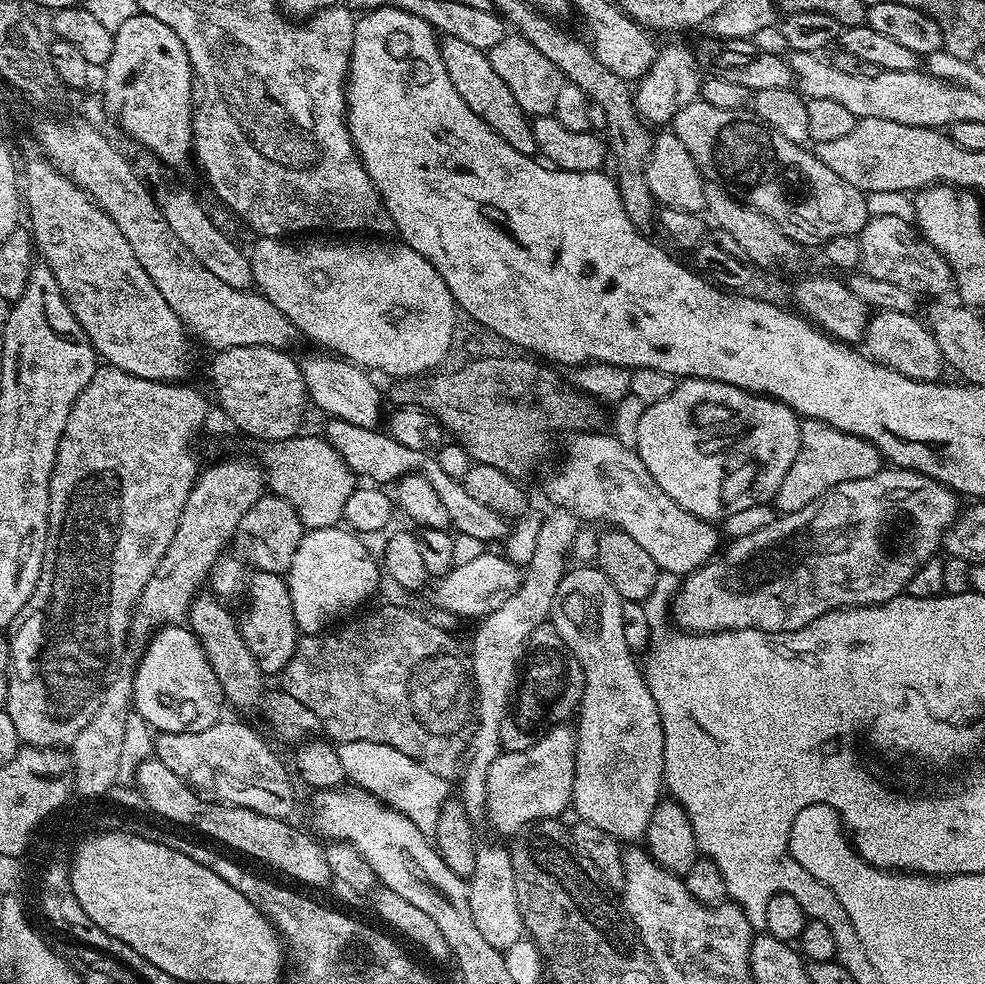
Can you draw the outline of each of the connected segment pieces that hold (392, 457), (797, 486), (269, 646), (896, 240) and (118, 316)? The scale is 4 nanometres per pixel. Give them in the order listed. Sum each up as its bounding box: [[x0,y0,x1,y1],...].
[[326,419,510,542],[774,419,882,514],[238,571,298,673],[859,215,954,298],[22,155,192,382]]

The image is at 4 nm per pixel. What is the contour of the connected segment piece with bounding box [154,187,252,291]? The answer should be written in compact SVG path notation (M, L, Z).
M156 188L154 195L156 203L160 205L166 222L170 222L170 230L181 239L182 244L190 250L190 254L201 262L210 274L215 275L234 289L247 291L251 287L252 263L251 259L230 240L208 217L203 206L196 201L194 193L186 188Z

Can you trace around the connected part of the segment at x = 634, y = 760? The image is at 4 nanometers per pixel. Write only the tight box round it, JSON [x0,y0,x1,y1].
[550,566,664,842]

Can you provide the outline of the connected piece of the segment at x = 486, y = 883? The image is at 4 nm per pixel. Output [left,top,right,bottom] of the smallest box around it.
[468,843,525,949]

